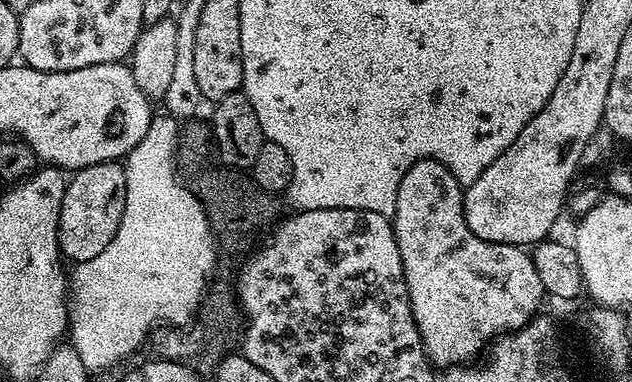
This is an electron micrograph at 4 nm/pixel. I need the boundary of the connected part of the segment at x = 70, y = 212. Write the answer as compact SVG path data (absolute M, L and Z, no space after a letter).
M113 160L80 168L68 179L59 211L59 251L66 259L92 260L113 242L125 210L126 189L126 167Z

